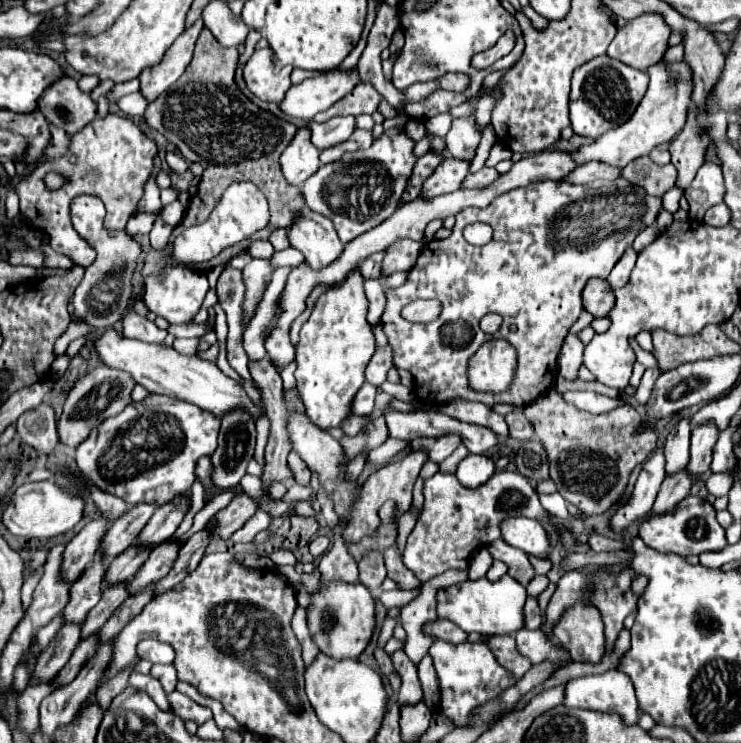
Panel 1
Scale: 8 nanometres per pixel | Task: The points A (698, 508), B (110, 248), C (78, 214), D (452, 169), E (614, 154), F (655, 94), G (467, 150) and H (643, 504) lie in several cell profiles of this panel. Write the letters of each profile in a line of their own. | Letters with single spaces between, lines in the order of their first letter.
A
B C
D
E F
G
H

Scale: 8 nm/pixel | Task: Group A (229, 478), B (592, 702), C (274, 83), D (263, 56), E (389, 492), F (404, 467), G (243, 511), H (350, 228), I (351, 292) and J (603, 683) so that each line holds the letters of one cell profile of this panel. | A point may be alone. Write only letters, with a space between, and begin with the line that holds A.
A
B J
C D
E F
G
H
I

